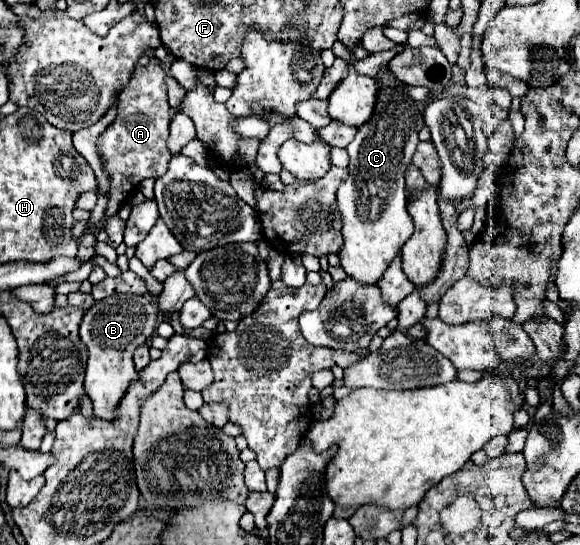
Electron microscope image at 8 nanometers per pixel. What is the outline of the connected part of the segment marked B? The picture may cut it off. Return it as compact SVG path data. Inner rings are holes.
M115 294L111 298L103 298L95 302L95 306L83 316L81 340L89 350L85 394L91 398L97 418L115 420L119 400L125 396L129 384L139 380L139 372L133 364L133 352L153 336L157 320L159 310L151 298L137 294Z

